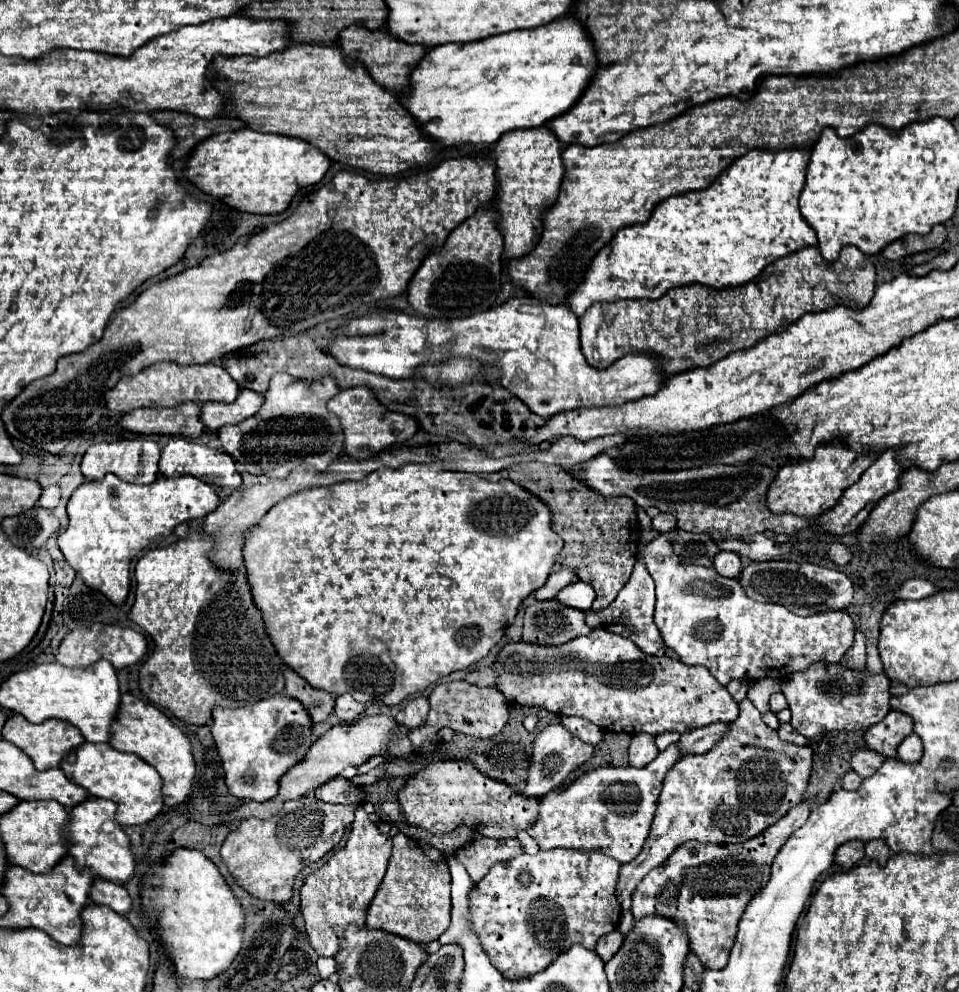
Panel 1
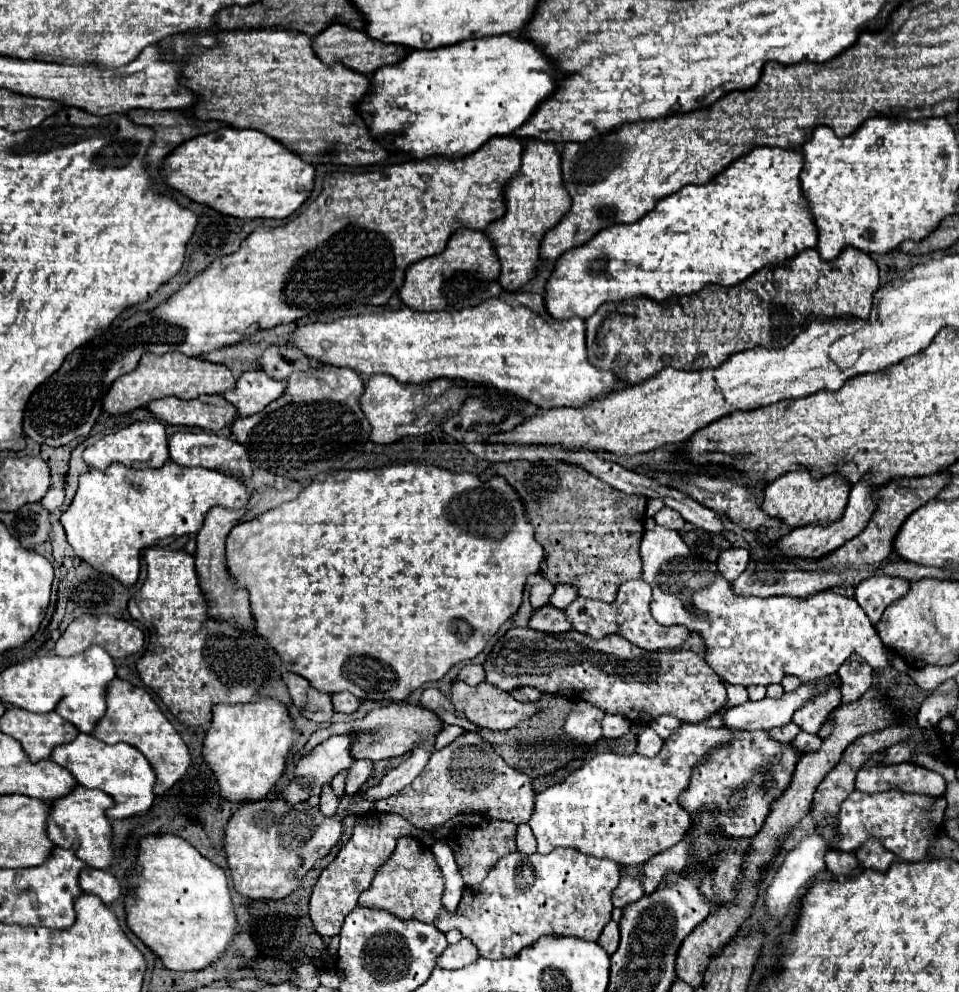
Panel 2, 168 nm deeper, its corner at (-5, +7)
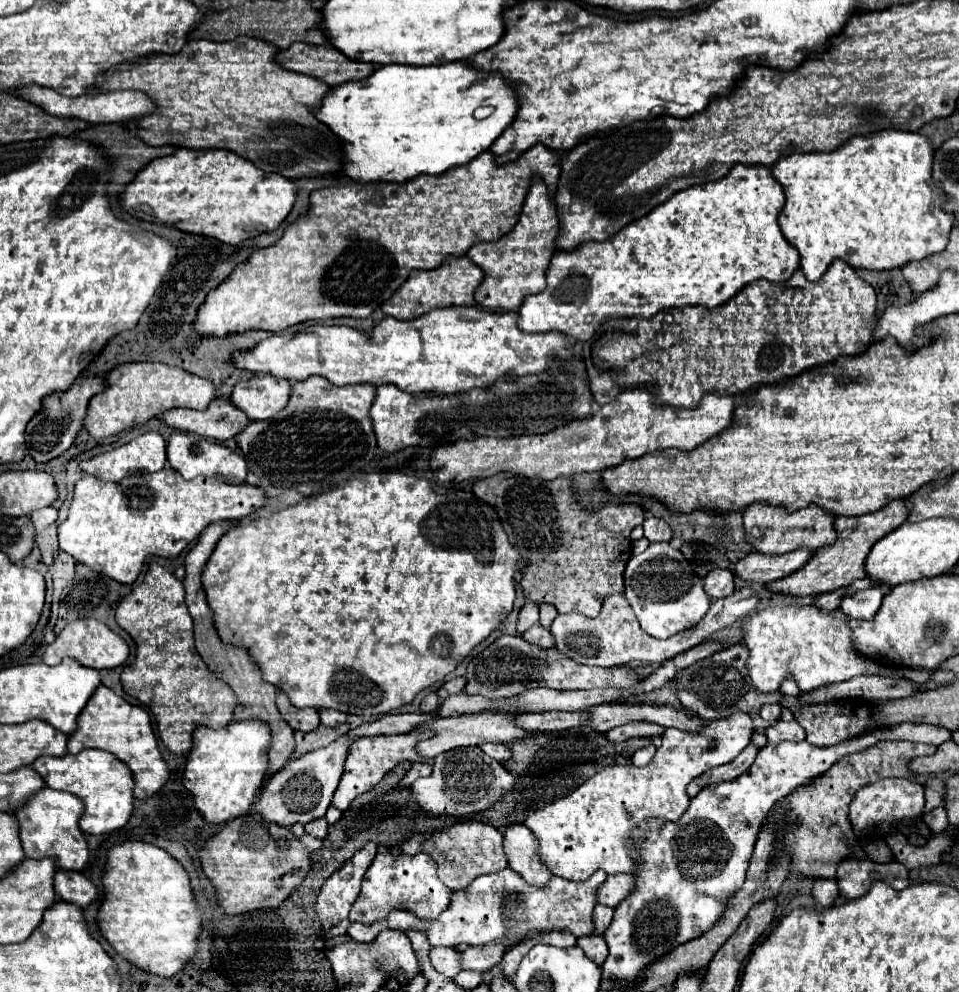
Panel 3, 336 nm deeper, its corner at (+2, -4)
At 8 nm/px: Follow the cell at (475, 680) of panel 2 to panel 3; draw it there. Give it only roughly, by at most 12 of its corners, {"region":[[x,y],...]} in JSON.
{"region":[[453,677],[437,691],[441,699],[465,691],[467,679]]}

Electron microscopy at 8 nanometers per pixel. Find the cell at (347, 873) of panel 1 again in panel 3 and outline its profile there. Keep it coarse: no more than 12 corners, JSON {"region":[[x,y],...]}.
{"region":[[371,841],[321,887],[321,937],[349,915],[375,855]]}

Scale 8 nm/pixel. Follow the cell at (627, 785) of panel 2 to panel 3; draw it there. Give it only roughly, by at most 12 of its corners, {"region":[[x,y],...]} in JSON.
{"region":[[751,717],[665,729],[649,765],[603,767],[523,823],[553,875],[635,873],[631,833],[749,745]]}

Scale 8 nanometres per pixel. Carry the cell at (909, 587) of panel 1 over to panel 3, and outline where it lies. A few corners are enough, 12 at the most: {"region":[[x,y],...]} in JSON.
{"region":[[883,589],[843,597],[839,609],[851,619],[871,621]]}

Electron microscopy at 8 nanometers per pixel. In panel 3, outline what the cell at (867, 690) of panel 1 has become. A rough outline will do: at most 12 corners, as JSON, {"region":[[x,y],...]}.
{"region":[[791,721],[767,729],[771,743],[805,741],[805,729]]}

